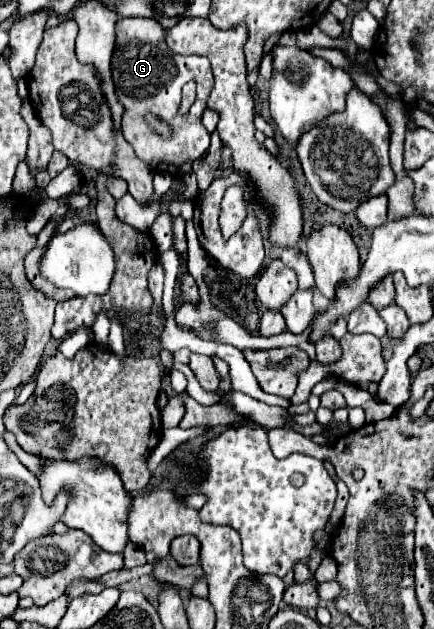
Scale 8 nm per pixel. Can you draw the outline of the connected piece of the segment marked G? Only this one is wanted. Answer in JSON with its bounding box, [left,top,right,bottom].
[110,18,214,178]

